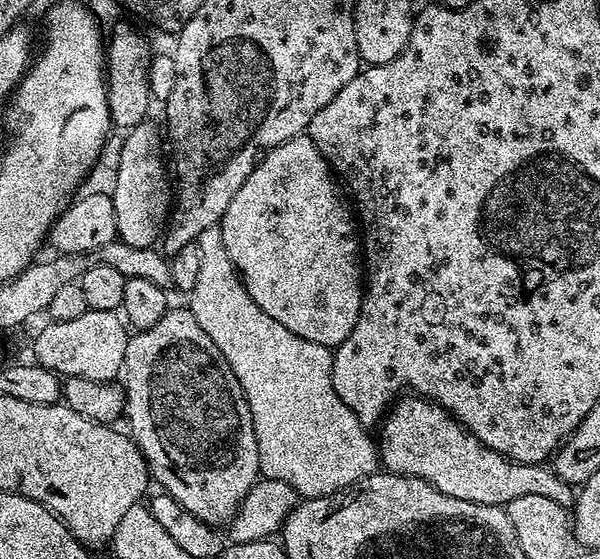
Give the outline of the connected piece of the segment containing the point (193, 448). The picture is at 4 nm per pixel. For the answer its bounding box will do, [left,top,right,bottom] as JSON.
[121,306,261,527]

